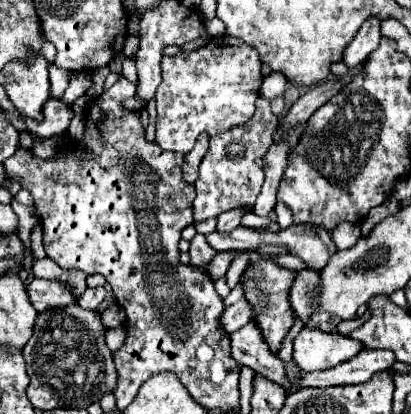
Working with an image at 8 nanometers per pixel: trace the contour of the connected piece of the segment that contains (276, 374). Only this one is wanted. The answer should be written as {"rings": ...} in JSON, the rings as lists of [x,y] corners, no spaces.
{"rings":[[[248,323],[236,333],[230,333],[230,341],[232,357],[236,359],[238,365],[246,365],[256,373],[264,373],[266,377],[272,377],[272,381],[284,385],[286,389],[290,387],[284,377],[284,363],[270,353],[268,345],[264,345],[264,339],[256,325]]]}

